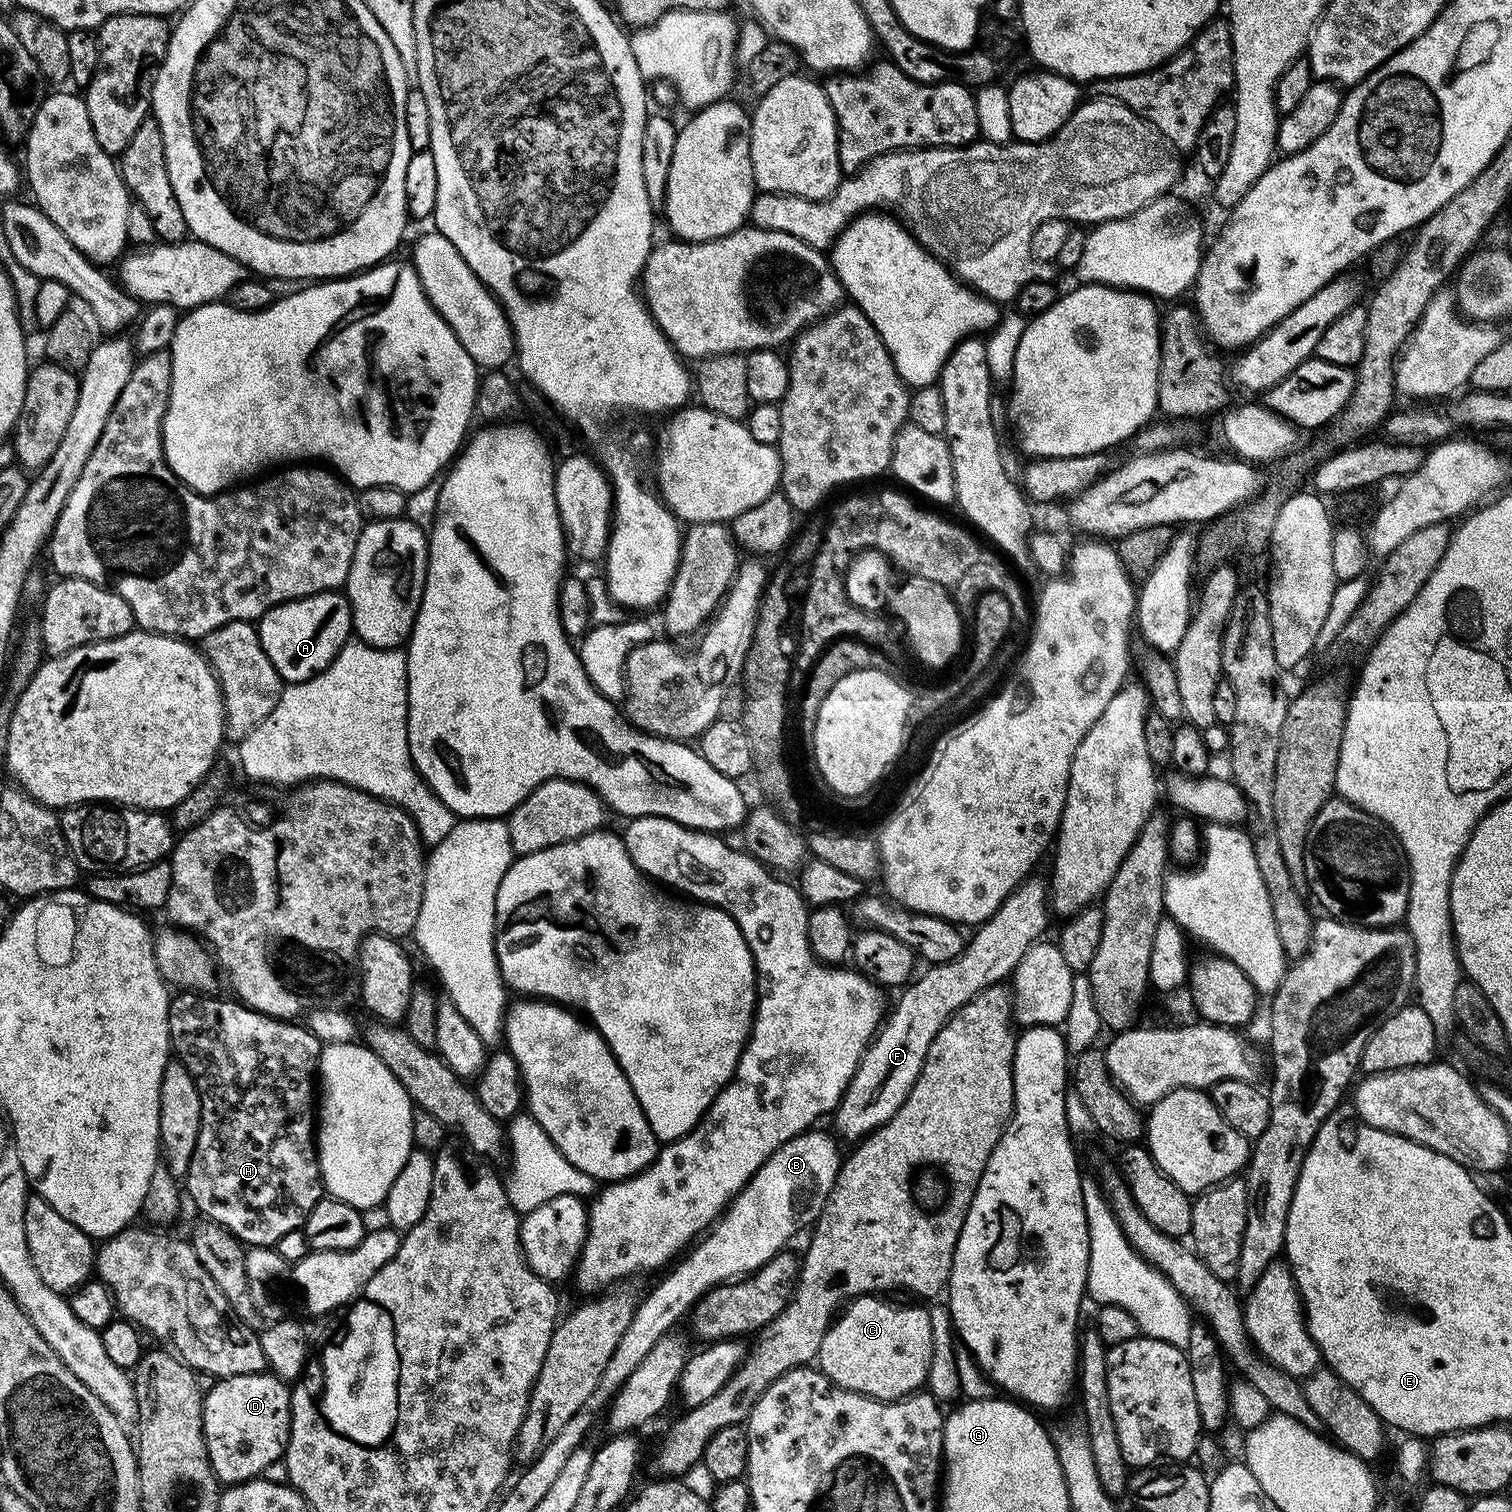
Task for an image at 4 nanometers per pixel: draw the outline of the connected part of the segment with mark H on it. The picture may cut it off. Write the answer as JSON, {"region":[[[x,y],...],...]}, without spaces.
{"region":[[[180,990],[168,1002],[168,1034],[171,1047],[178,1055],[179,1063],[190,1070],[194,1082],[198,1086],[198,1094],[202,1098],[202,1122],[198,1130],[198,1146],[194,1146],[194,1158],[190,1158],[186,1177],[186,1196],[196,1203],[201,1217],[211,1223],[221,1225],[237,1237],[241,1244],[251,1247],[271,1248],[282,1238],[282,1234],[290,1234],[290,1230],[303,1229],[310,1210],[325,1195],[324,1180],[320,1177],[320,1158],[314,1139],[314,1077],[320,1063],[320,1039],[307,1026],[286,1020],[275,1020],[261,1012],[247,1008],[235,999],[219,1000],[216,994],[201,994],[196,990]]]}

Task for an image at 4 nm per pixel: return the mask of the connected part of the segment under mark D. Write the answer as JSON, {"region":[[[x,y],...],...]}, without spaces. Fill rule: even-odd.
{"region":[[[265,1370],[254,1374],[238,1374],[217,1379],[212,1389],[203,1393],[204,1441],[216,1479],[221,1485],[242,1484],[265,1475],[272,1463],[284,1455],[292,1429],[292,1388],[289,1381],[280,1380]]]}

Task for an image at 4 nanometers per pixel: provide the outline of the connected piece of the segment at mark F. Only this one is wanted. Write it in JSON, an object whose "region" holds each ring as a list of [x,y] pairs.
{"region":[[[1033,874],[1008,895],[1006,902],[989,920],[973,931],[976,933],[972,937],[967,937],[963,951],[954,961],[931,965],[927,969],[929,972],[921,971],[914,982],[899,993],[900,1001],[893,1008],[891,1005],[880,1031],[864,1051],[858,1070],[854,1078],[850,1078],[836,1107],[836,1128],[846,1139],[859,1142],[894,1118],[922,1070],[930,1042],[934,1042],[944,1023],[979,992],[995,984],[1004,984],[1011,977],[1026,950],[1043,937],[1040,935],[1048,928],[1048,916],[1049,881]]]}

